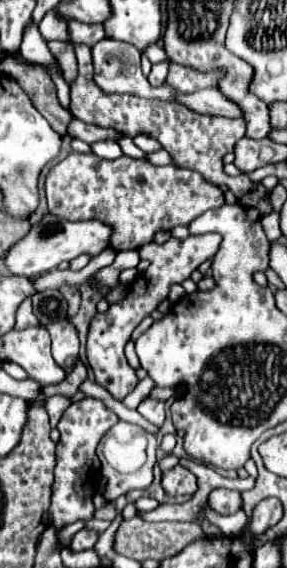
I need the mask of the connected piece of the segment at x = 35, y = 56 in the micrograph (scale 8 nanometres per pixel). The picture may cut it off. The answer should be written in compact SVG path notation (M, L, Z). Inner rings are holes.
M34 24L24 32L24 42L22 42L22 46L20 46L20 54L22 54L26 60L34 60L36 64L58 68L56 58L54 58L52 52L48 50L48 44L42 40L42 36L40 36L40 32L38 32L38 28L36 28Z

